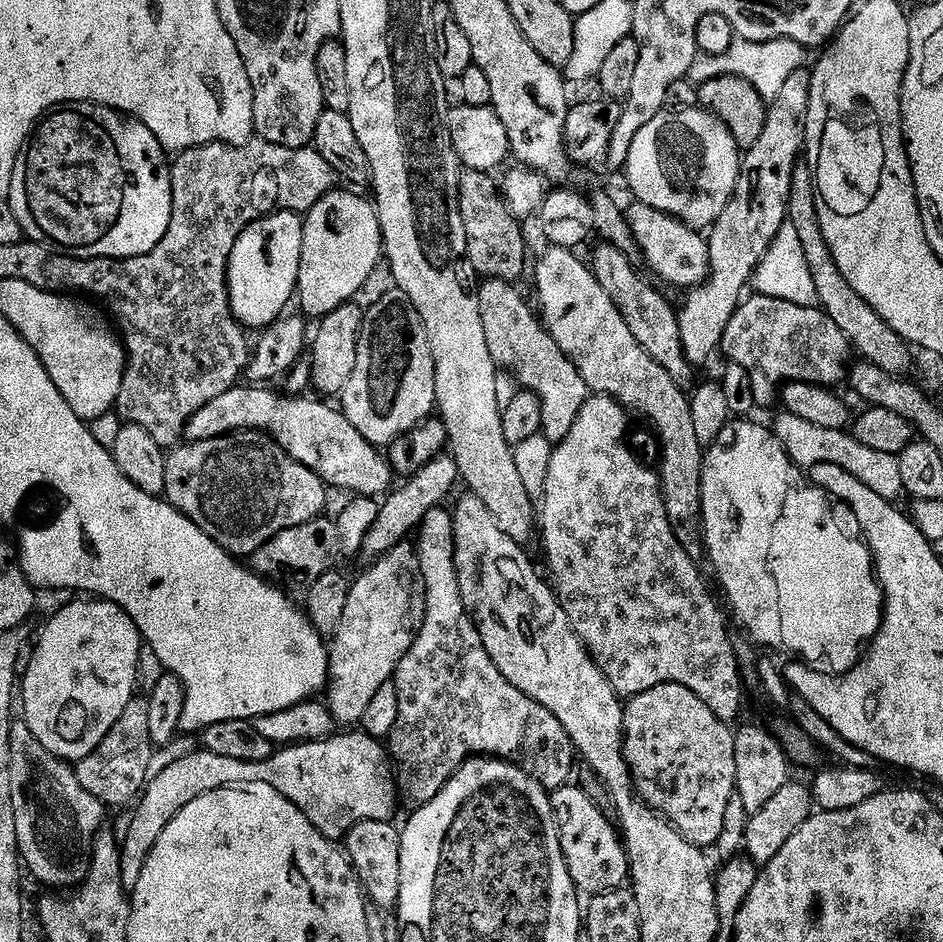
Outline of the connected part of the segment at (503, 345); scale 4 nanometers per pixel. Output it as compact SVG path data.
M485 279L479 285L478 310L482 314L482 331L486 334L486 346L497 369L503 370L516 381L523 391L532 392L542 402L542 426L540 431L555 446L563 442L578 418L578 410L589 398L589 390L582 374L562 354L558 342L545 330L533 305L510 281Z

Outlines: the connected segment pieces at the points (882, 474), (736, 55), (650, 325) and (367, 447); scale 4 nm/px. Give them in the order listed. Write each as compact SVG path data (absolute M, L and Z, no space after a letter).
M781 411L780 417L774 423L774 431L778 442L786 450L786 454L801 470L810 470L819 464L838 466L846 470L846 474L854 474L862 486L870 486L878 498L886 498L893 502L899 501L899 496L905 495L902 486L902 466L900 457L894 454L882 454L882 450L874 450L871 446L862 446L858 438L848 430L826 430L826 426L813 426L794 414Z
M738 38L732 43L730 50L726 50L717 56L711 56L705 52L697 54L688 71L687 79L705 84L710 82L710 78L737 76L738 78L746 78L746 82L750 82L750 86L755 88L775 90L782 87L790 79L790 74L794 74L799 68L805 67L804 56L806 56L806 49L793 40L750 42Z
M607 242L597 243L597 248L592 252L590 267L594 278L606 290L610 302L618 306L622 318L626 318L626 326L630 326L630 334L638 338L638 346L674 378L676 385L682 389L688 390L693 387L692 380L693 365L689 364L684 358L684 347L680 338L680 317L677 309L672 308L672 304L651 284L653 281L647 275L643 276L638 269L632 265L633 259L624 252L618 250L613 244Z
M237 386L226 390L226 394L214 398L214 402L210 402L206 406L202 406L202 410L198 410L198 414L194 414L185 426L183 439L187 443L193 444L194 442L213 440L219 436L230 436L233 432L249 430L263 432L264 435L271 436L278 446L282 446L282 450L286 450L286 454L290 454L290 458L294 458L294 462L306 466L306 470L310 470L314 474L318 474L318 478L323 480L329 489L341 488L342 491L348 492L347 494L352 496L380 498L393 487L394 473L385 453L378 450L377 445L362 438L362 434L358 434L358 430L354 430L354 426L350 426L350 422L344 417L343 411L339 407L331 408L328 405L331 403L320 398L304 400L308 398L300 394L279 396L278 393L271 392L273 389L268 386L247 387Z

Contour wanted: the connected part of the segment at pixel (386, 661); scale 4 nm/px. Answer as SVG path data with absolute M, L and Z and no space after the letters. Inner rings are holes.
M401 542L394 545L389 552L381 554L367 567L357 580L351 581L346 598L346 610L342 613L342 622L338 622L336 635L331 637L328 650L326 705L340 726L354 723L357 725L363 721L371 699L384 684L393 679L402 658L406 658L416 635L420 633L426 614L426 586L416 557L416 549L411 543Z

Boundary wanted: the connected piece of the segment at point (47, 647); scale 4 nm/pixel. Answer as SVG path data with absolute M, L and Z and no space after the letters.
M76 598L73 600L76 600L73 604L68 604L61 612L53 614L52 621L45 626L40 640L35 641L30 670L22 679L22 692L24 688L23 723L28 725L28 728L34 734L34 738L38 738L38 742L42 742L42 746L46 746L46 750L50 750L50 754L54 754L65 762L78 762L82 758L89 756L100 745L102 738L106 738L106 734L110 734L114 722L118 722L118 718L122 718L122 710L126 710L126 706L138 692L138 688L136 688L136 671L140 668L140 648L142 652L140 631L136 629L134 622L117 604L111 604L110 601L99 598Z

